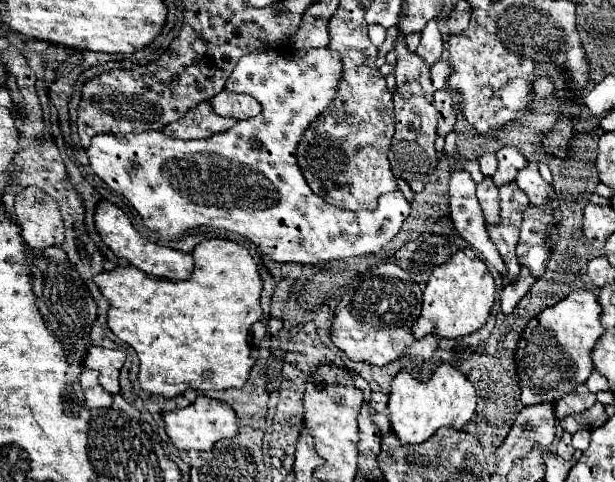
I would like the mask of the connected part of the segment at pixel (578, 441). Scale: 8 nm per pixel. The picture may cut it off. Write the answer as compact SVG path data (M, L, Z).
M587 429L577 431L577 433L573 435L573 447L579 449L579 451L585 451L585 449L589 447L589 441L591 441L591 433L589 433Z

